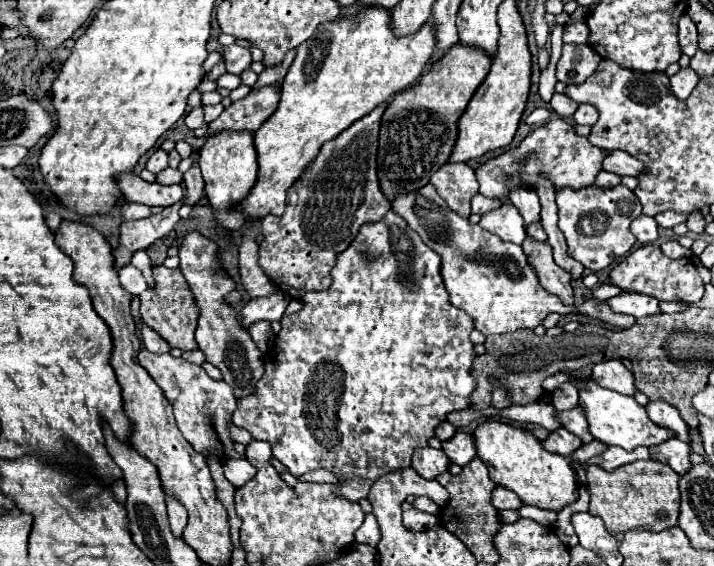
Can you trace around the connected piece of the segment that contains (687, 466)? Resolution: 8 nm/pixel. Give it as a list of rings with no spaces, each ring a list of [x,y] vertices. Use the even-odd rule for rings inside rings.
[[[668,439],[660,445],[654,445],[650,447],[650,453],[652,453],[652,459],[668,463],[678,475],[686,475],[692,469],[692,463],[690,463],[692,449],[688,443],[680,439]]]

